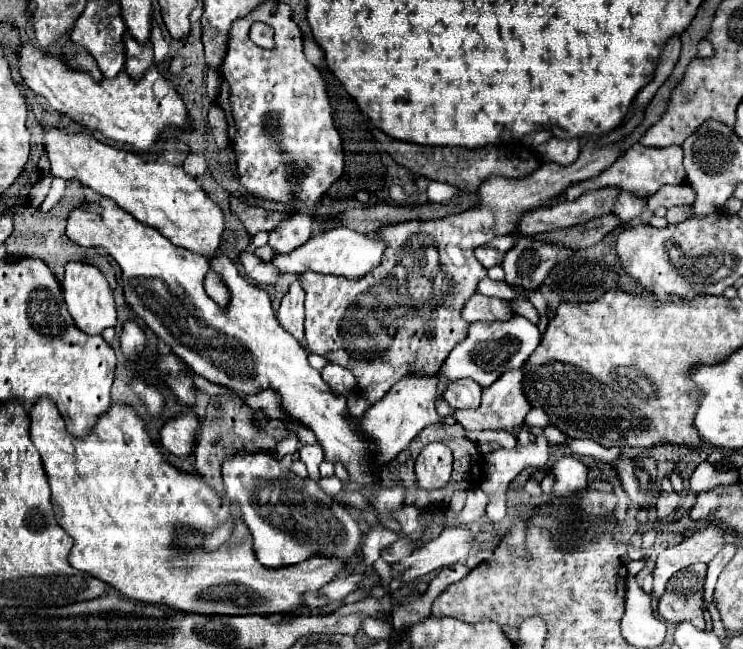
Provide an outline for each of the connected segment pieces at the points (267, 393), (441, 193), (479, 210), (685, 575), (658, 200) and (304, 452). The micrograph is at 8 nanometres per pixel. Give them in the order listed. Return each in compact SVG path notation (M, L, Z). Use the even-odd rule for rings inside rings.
M261 390L251 394L251 396L245 396L245 402L253 408L253 410L265 410L265 414L275 420L275 418L287 418L289 414L285 412L283 408L283 398L279 398L275 392L271 394L271 390Z
M429 182L427 198L431 202L447 202L447 200L451 200L451 196L455 192L457 192L455 186L449 186L449 184L443 184L443 182Z
M621 138L609 144L587 142L577 160L569 166L555 162L543 162L535 172L523 178L499 178L485 180L477 192L477 204L465 212L439 218L439 220L409 220L397 224L381 224L375 232L385 242L381 264L365 276L353 280L335 274L305 272L301 274L301 286L305 290L305 348L319 356L329 358L333 364L349 368L355 378L361 396L371 404L381 400L389 388L401 380L407 372L435 374L447 358L447 352L467 334L467 324L459 320L459 308L477 290L477 282L487 276L487 268L477 262L473 250L487 244L499 234L515 232L525 212L531 212L547 202L553 202L569 184L593 178L621 158ZM427 248L439 256L437 268L427 268Z
M693 564L691 568L679 570L667 582L665 594L659 598L659 616L667 622L691 620L697 628L705 628L703 618L703 584L707 566Z
M687 184L681 186L663 186L655 196L649 198L649 210L657 210L659 206L673 208L681 204L691 204L695 202L695 192L687 188Z
M309 444L301 446L301 448L299 448L299 458L305 462L305 466L307 466L307 470L309 470L309 478L315 480L315 482L319 482L319 480L321 480L319 464L321 464L323 458L325 458L321 446L317 446L317 444L313 444L313 446L309 446Z

